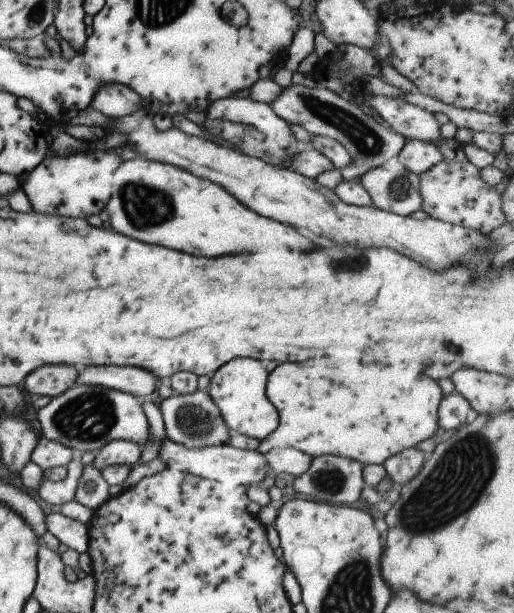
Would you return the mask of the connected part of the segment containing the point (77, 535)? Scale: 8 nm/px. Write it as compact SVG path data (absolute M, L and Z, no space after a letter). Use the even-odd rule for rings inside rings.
M59 513L46 514L45 530L50 531L60 543L72 548L79 554L88 552L89 549L89 528L78 520L64 516Z

